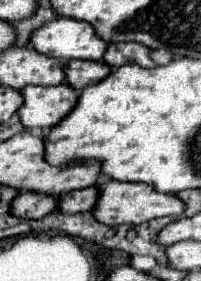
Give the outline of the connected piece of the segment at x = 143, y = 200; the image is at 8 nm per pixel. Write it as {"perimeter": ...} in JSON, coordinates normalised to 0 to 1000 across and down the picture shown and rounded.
{"perimeter":[[[522,648],[493,669],[493,712],[473,726],[473,776],[502,797],[572,804],[572,797],[711,797],[791,769],[891,769],[920,747],[920,719],[871,690],[781,690],[761,662],[701,662],[692,648]]]}

